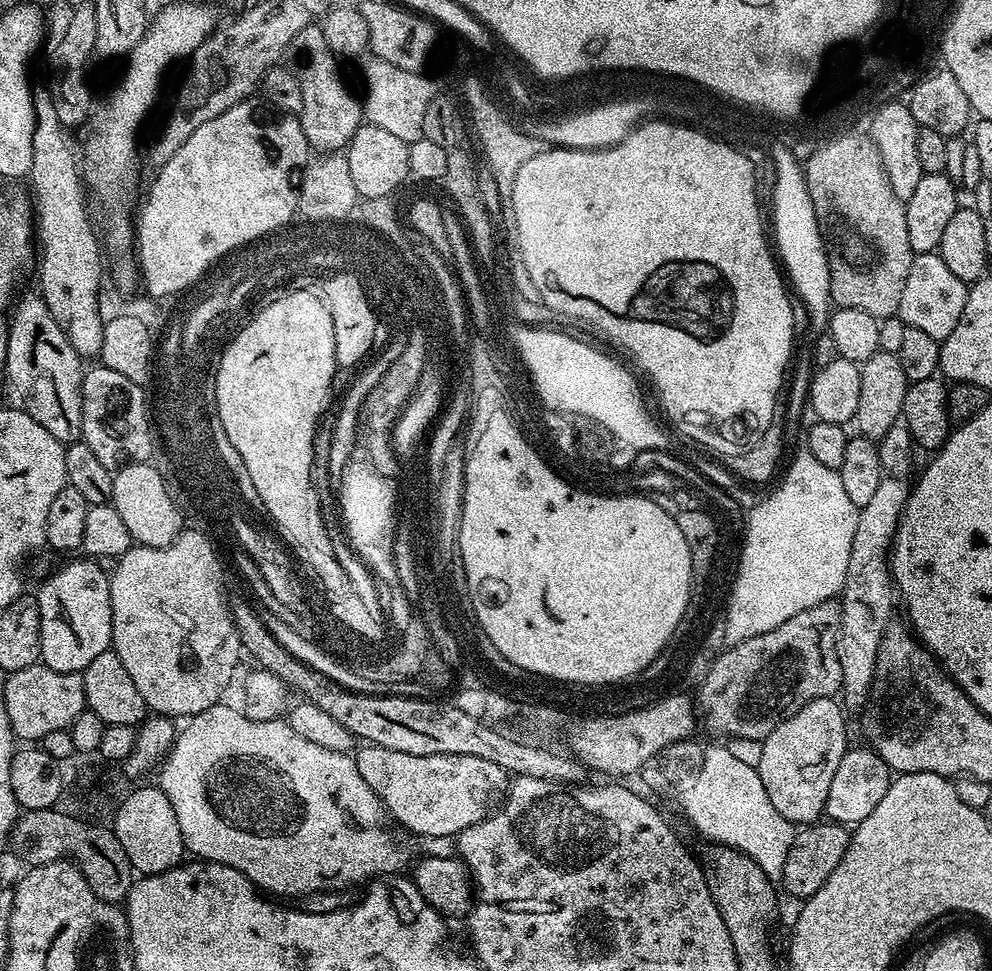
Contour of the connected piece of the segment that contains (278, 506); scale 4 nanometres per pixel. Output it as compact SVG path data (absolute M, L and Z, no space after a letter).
M288 290L276 302L270 302L270 306L253 315L229 341L221 354L216 376L218 418L225 428L226 437L232 440L241 455L250 482L254 482L258 497L264 503L263 511L276 523L281 538L290 547L297 548L308 559L309 565L317 564L321 574L331 576L340 569L340 563L324 529L320 496L312 485L312 440L321 417L329 411L328 399L332 396L332 379L336 372L334 322L330 308L314 294Z

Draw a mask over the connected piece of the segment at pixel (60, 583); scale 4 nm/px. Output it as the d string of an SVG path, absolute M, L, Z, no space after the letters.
M83 558L84 560L72 560L69 564L64 564L44 585L40 588L40 593L35 593L34 599L40 605L40 660L47 668L53 668L59 672L79 672L83 673L86 666L90 666L90 662L94 662L94 658L98 658L98 654L109 651L112 643L112 607L110 606L110 586L108 581L110 576L103 573L96 565L95 559Z

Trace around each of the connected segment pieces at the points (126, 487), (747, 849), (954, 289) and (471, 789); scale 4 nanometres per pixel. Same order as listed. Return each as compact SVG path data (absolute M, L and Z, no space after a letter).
M129 462L123 465L113 475L110 502L118 510L122 522L126 522L126 530L130 530L132 539L137 545L145 548L161 548L176 540L182 531L182 525L180 525L180 512L176 509L176 504L172 501L172 496L168 493L168 488L164 485L159 470L151 468L150 465L151 463L148 462Z
M708 744L704 747L704 762L702 770L692 779L690 783L679 784L671 781L668 774L668 767L658 758L653 759L648 767L643 769L640 778L643 778L643 784L656 794L662 794L678 802L693 826L708 839L716 844L724 844L728 848L738 849L746 853L752 861L759 864L764 873L771 880L781 877L784 868L784 862L793 838L796 833L795 825L791 824L788 819L783 818L778 810L771 805L770 796L766 793L766 788L762 784L759 769L752 763L748 764L732 751L724 746Z
M917 253L912 258L909 277L902 292L902 302L899 303L897 317L903 321L903 325L923 330L935 340L942 342L953 332L960 321L962 310L965 309L968 289L964 280L955 277L947 269L939 253Z
M369 743L360 753L355 753L354 759L370 790L384 803L385 813L423 838L452 838L482 822L496 811L510 783L509 773L502 766L470 754L419 756Z

